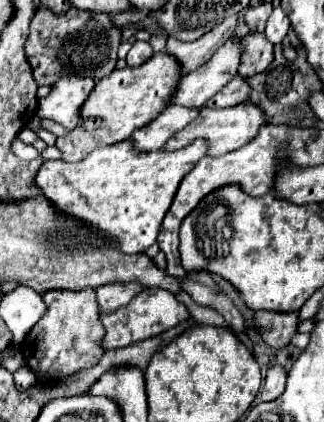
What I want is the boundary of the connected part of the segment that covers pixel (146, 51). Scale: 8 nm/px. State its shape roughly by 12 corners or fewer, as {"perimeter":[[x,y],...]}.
{"perimeter":[[135,41],[127,55],[131,67],[145,63],[151,55],[149,43]]}

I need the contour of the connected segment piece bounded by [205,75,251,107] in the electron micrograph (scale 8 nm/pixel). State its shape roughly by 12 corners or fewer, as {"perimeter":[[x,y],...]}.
{"perimeter":[[237,75],[207,107],[233,107],[247,101],[251,87]]}

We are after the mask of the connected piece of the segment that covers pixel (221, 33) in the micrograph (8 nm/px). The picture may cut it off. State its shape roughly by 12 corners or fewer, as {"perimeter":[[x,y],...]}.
{"perimeter":[[231,15],[191,43],[169,37],[167,53],[181,63],[181,75],[195,71],[235,35]]}

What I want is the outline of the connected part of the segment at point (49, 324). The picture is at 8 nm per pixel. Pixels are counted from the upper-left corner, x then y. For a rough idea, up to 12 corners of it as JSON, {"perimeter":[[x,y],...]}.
{"perimeter":[[93,289],[45,291],[21,343],[35,385],[93,369],[103,325]]}

